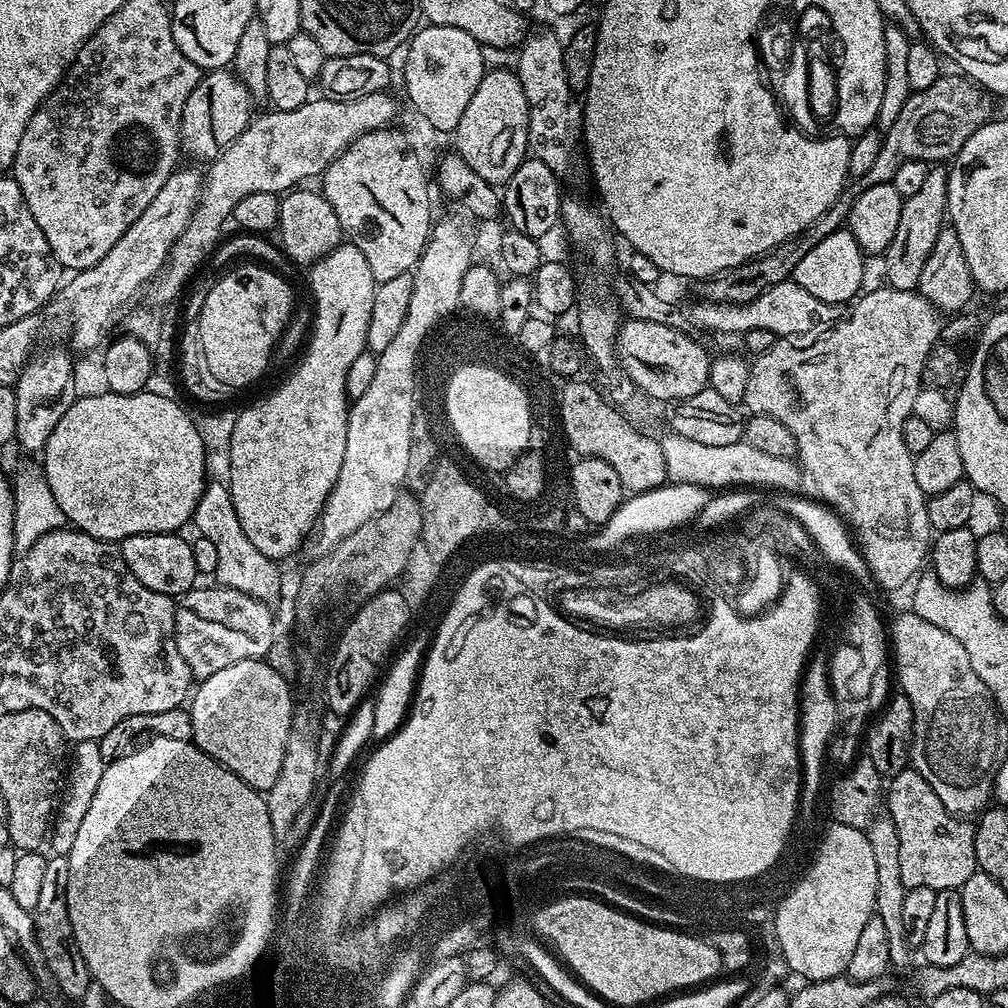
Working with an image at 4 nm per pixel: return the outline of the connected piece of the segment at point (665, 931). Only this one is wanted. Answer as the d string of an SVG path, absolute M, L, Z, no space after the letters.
M564 894L561 900L550 901L533 914L530 928L563 961L573 976L612 1006L644 1004L647 1000L656 1002L669 994L707 985L722 972L719 952L714 946L705 947L700 940L679 938L675 927L661 926L629 915L588 894Z

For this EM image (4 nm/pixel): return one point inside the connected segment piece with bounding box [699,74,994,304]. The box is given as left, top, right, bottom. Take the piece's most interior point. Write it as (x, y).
(934, 124)

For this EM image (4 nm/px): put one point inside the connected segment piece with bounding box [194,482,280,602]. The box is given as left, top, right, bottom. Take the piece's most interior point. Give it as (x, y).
(240, 567)

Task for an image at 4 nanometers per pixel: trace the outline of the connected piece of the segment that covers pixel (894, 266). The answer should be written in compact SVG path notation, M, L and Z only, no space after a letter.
M929 167L922 187L916 193L904 197L902 218L898 218L898 230L894 234L894 242L882 253L884 272L888 275L887 287L898 290L917 291L922 278L922 266L926 266L926 258L930 258L930 250L934 250L934 242L938 242L938 234L946 227L948 215L948 174L943 167Z

